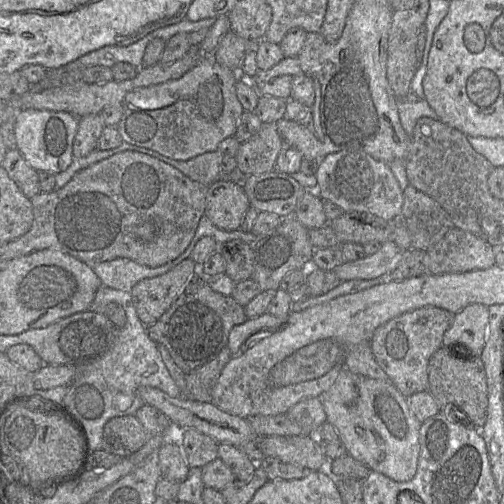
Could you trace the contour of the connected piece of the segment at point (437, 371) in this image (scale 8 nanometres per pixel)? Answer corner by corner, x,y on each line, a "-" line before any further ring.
440,347
428,362
429,392
436,399
445,417
454,423
471,424
477,430
484,426
488,405
486,373
480,356
468,360
453,357
448,347

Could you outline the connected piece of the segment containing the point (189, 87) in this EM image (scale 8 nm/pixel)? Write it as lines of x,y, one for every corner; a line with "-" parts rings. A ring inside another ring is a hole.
206,57
179,78
127,93
122,117
116,126
122,141
179,161
217,151
220,142
234,136
238,121
245,111
236,97
235,84
238,79
237,71
216,63
212,57

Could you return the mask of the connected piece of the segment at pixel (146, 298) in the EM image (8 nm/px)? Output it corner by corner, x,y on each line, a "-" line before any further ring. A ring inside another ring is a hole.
187,258
163,275
139,281
130,293
140,321
146,327
156,323
198,273
199,265

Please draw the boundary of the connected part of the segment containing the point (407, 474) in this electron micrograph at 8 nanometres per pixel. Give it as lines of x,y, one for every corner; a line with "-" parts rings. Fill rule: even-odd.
344,368
321,400
327,422
338,431
347,454
396,482
407,482
414,477
420,454
421,423
410,410
406,397
389,379
372,379

